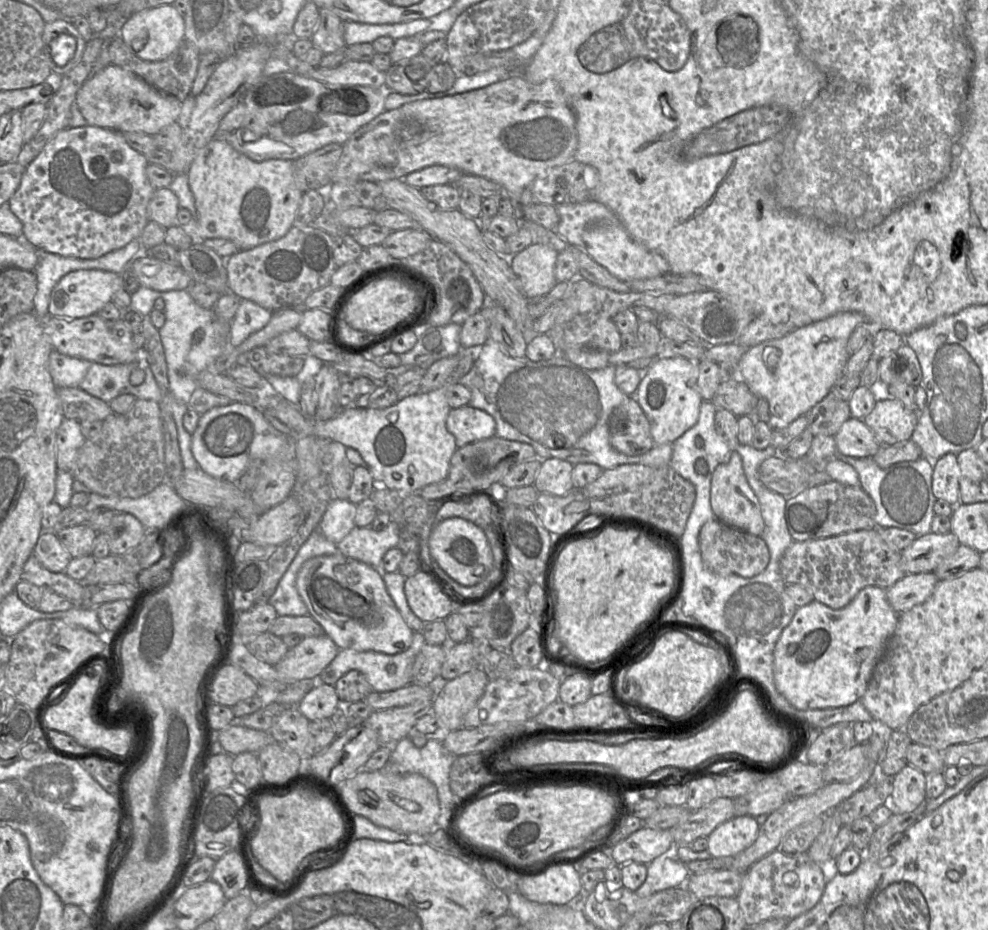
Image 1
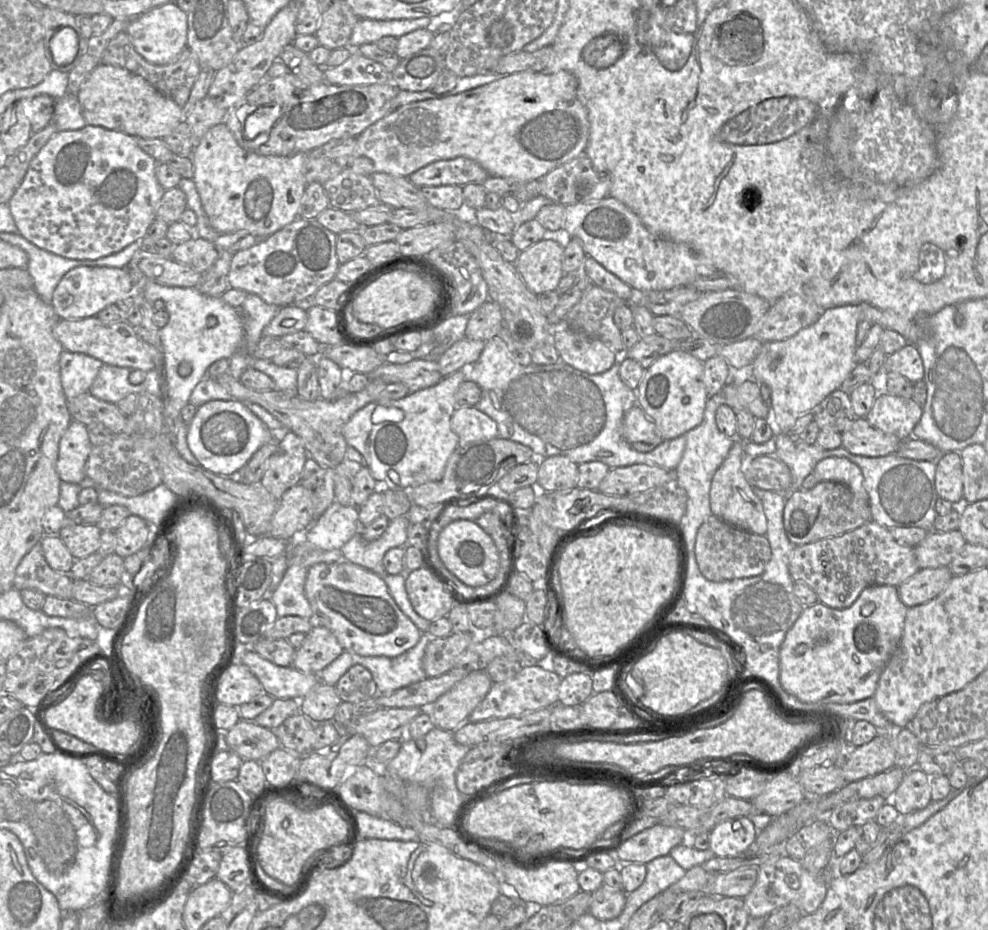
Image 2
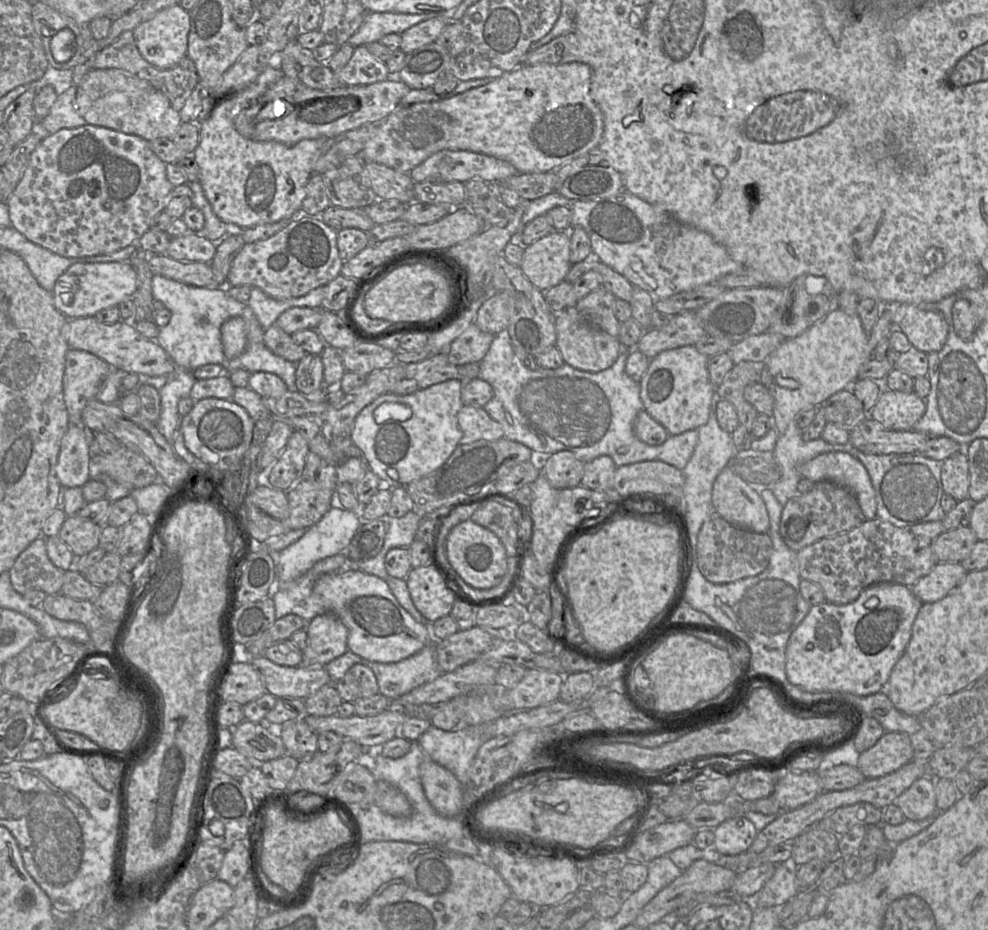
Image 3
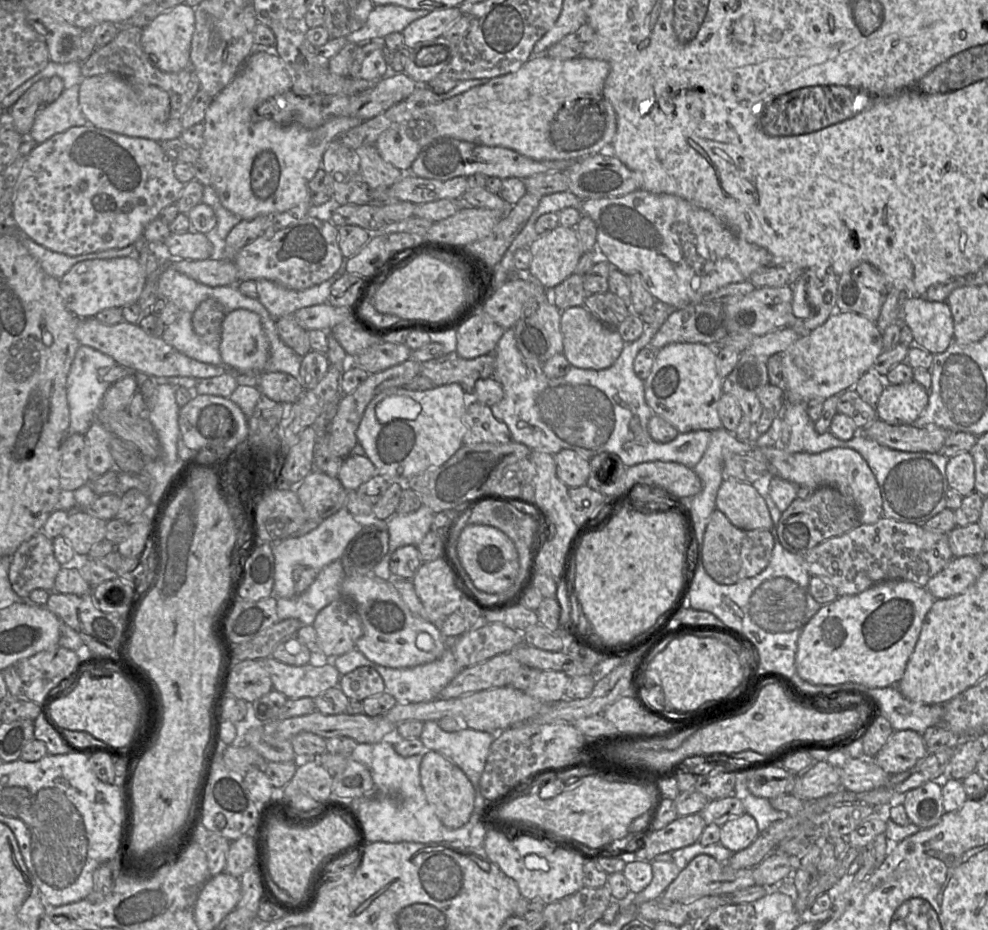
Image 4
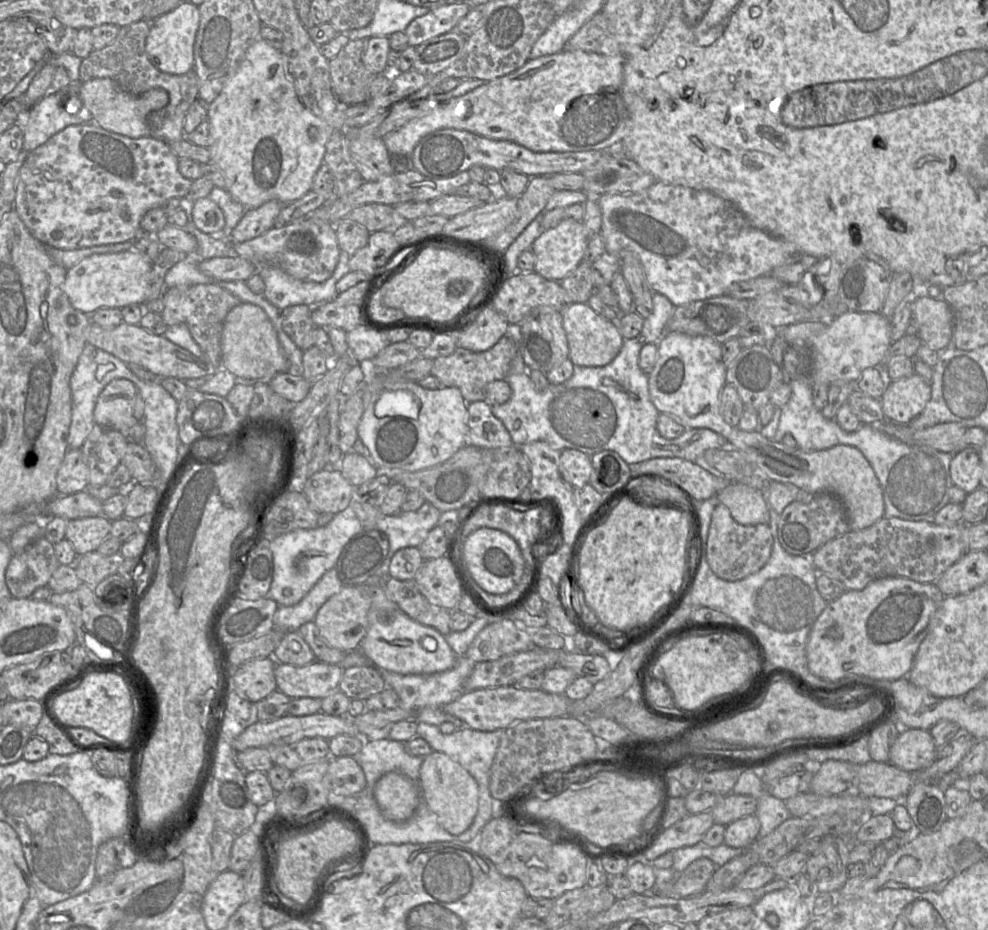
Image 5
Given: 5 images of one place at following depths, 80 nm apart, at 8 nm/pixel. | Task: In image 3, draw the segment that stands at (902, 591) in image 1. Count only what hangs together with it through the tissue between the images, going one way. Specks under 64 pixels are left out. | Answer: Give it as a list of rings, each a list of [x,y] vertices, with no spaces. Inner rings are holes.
[[[938,563],[927,575],[911,586],[911,589],[922,603],[937,602],[961,584],[967,573],[960,563]]]

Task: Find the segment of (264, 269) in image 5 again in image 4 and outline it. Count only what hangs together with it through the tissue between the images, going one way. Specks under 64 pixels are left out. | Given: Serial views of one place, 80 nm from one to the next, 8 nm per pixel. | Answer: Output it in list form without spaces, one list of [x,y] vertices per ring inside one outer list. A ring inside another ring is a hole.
[[[343,257],[339,270],[330,279],[304,290],[285,288],[267,279],[257,282],[258,300],[274,319],[293,315],[301,308],[327,303],[332,285],[346,273],[347,259]]]

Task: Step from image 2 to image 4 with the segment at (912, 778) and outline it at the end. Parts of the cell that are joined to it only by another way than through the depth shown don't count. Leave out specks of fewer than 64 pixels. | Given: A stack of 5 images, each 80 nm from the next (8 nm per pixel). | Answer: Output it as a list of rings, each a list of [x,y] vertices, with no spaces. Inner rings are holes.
[[[927,781],[899,799],[910,823],[926,829],[936,825],[943,814],[942,781]]]

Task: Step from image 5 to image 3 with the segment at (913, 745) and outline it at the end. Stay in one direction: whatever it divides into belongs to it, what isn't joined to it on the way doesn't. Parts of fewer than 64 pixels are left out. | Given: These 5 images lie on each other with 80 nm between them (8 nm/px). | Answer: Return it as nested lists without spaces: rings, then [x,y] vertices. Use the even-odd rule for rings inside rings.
[[[885,731],[874,746],[860,753],[857,767],[866,779],[877,778],[898,770],[912,758],[910,735]]]

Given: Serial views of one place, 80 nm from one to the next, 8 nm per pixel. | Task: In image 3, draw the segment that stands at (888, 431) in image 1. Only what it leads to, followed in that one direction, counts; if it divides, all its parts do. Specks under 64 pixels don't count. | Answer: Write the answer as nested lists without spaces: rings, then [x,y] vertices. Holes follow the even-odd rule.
[[[883,391],[868,417],[880,422],[885,428],[897,431],[914,429],[926,410],[926,399],[920,398],[914,391]]]

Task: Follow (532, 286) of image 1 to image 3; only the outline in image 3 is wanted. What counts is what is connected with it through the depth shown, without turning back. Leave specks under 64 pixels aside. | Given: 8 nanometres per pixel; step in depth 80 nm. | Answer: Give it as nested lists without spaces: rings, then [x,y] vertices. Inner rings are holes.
[[[553,230],[524,248],[519,268],[542,292],[565,281],[572,266],[570,242],[567,231]]]

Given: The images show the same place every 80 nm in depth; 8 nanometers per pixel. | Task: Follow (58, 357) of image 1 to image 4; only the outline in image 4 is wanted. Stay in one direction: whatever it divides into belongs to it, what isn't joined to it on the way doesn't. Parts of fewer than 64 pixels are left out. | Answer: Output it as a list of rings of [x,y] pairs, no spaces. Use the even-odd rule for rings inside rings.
[[[89,346],[79,347],[67,378],[70,434],[85,435],[96,420],[97,412],[101,408],[104,395],[109,387],[129,374],[131,371],[117,363],[112,357]]]

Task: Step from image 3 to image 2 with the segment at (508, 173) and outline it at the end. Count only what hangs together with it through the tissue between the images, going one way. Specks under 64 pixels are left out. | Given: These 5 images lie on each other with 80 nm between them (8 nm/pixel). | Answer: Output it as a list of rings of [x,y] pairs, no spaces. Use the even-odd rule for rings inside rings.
[[[466,157],[437,160],[416,170],[408,176],[417,187],[482,183],[489,173],[477,162]]]

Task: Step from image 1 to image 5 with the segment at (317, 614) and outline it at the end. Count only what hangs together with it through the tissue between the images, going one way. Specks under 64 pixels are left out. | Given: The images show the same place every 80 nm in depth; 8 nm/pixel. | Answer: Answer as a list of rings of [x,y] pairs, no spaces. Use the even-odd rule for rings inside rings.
[[[372,586],[368,629],[359,649],[374,666],[402,675],[443,672],[451,669],[457,658],[443,634],[409,617],[395,602],[387,598],[383,586]]]

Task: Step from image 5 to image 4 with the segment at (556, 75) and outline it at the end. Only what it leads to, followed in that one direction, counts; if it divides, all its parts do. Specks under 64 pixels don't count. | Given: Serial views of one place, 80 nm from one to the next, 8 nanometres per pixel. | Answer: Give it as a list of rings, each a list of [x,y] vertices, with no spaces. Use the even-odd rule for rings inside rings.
[[[547,55],[532,56],[516,72],[511,72],[502,76],[488,80],[486,84],[473,87],[468,91],[444,100],[436,104],[419,104],[411,112],[405,112],[400,120],[396,120],[387,130],[382,132],[375,142],[381,157],[404,172],[409,172],[420,151],[432,141],[441,137],[451,137],[459,140],[485,145],[497,146],[512,149],[526,157],[534,160],[561,160],[561,159],[580,159],[590,154],[596,154],[609,148],[615,138],[617,131],[617,116],[611,103],[605,98],[603,89],[605,80],[610,72],[608,62],[599,59],[575,57],[571,59],[555,59]]]

